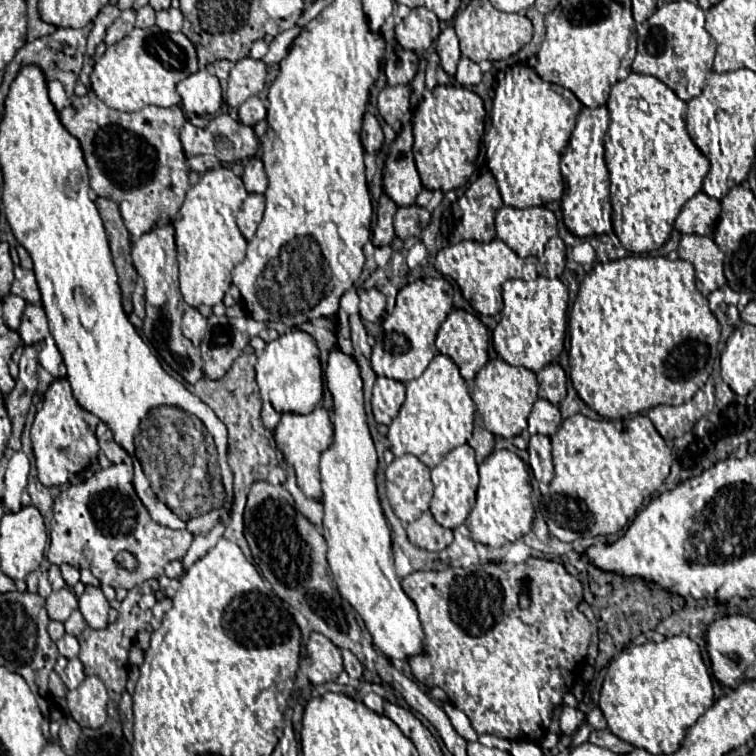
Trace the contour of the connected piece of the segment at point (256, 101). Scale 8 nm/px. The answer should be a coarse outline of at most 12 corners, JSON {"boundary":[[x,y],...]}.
{"boundary":[[249,97],[239,107],[239,121],[255,125],[263,121],[267,109],[259,97]]}

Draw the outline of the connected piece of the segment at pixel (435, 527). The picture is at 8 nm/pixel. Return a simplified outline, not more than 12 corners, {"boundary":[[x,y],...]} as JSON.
{"boundary":[[431,511],[407,525],[407,537],[427,551],[441,551],[454,537]]}

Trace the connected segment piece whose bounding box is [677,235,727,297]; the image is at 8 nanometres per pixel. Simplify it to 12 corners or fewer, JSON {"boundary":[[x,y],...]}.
{"boundary":[[683,235],[679,257],[693,263],[707,297],[727,284],[725,254],[711,237]]}

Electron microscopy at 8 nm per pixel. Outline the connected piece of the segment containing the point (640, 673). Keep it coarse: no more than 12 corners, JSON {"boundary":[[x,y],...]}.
{"boundary":[[687,635],[629,645],[607,667],[609,729],[675,753],[713,705]]}

